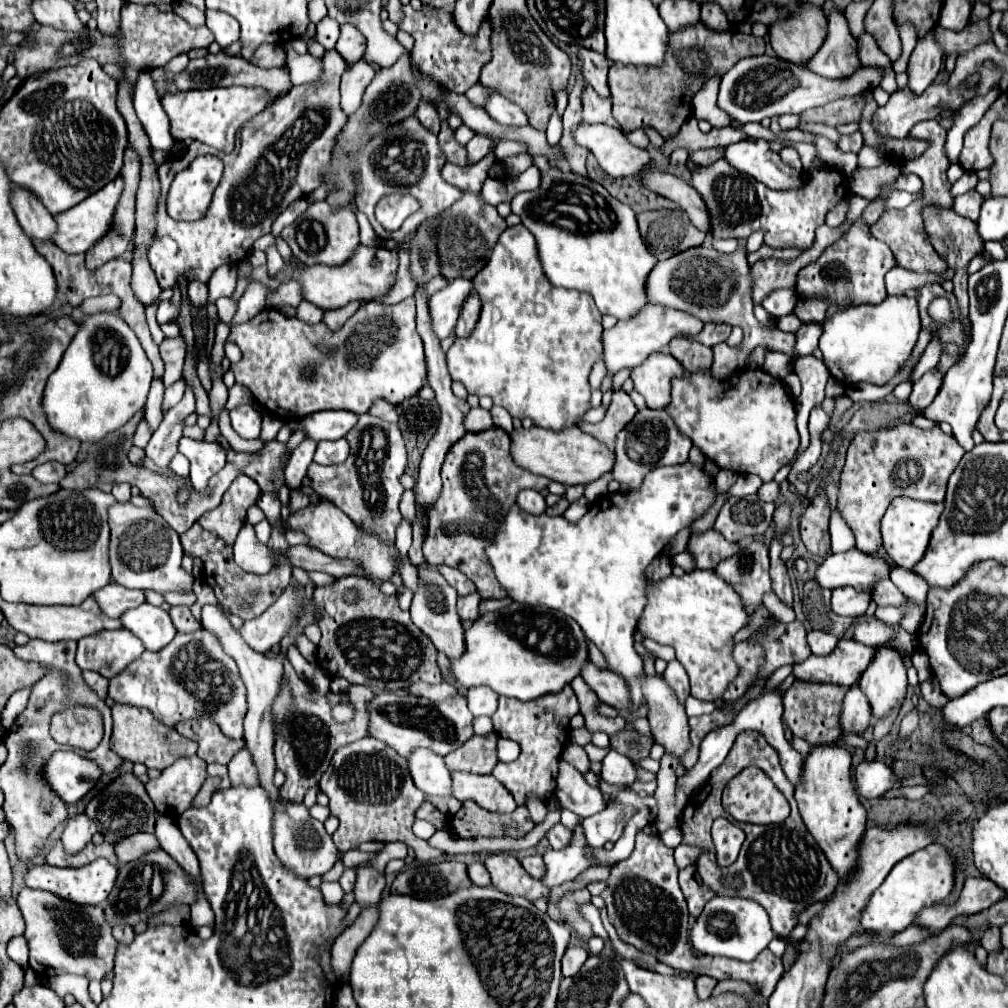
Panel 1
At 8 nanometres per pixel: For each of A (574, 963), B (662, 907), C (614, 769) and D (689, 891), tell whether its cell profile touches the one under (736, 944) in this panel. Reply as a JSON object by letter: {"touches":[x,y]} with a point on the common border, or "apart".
{"A":"apart","B":{"touches":[738,959]},"C":"apart","D":{"touches":[705,906]}}

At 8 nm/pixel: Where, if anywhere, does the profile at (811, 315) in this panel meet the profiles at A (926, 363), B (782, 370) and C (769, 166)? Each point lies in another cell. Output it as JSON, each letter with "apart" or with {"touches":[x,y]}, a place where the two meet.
{"A":"apart","B":"apart","C":"apart"}

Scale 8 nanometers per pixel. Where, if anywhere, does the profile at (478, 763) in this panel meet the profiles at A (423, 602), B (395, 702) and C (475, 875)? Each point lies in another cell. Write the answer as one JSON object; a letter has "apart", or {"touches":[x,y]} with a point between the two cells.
{"A":"apart","B":{"touches":[457,748]},"C":"apart"}

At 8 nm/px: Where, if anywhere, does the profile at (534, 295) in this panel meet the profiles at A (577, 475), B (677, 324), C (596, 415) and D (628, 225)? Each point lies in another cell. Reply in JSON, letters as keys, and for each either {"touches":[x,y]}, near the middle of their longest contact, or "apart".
{"A":{"touches":[554,429]},"B":{"touches":[601,344]},"C":{"touches":[582,415]},"D":{"touches":[547,277]}}

